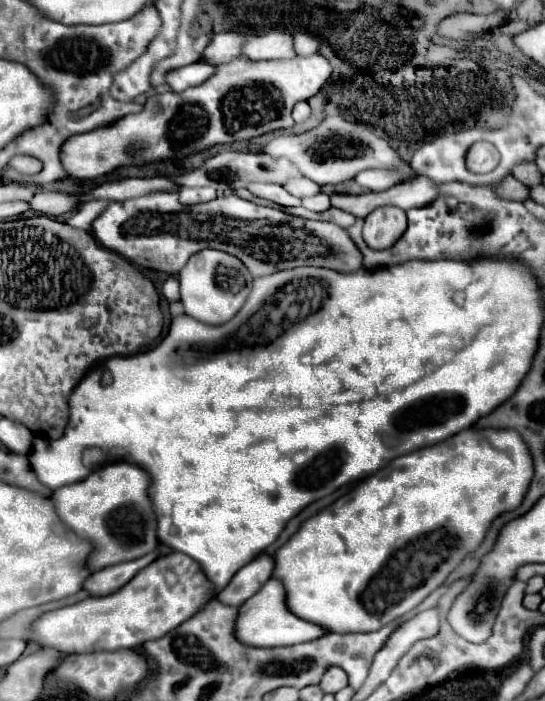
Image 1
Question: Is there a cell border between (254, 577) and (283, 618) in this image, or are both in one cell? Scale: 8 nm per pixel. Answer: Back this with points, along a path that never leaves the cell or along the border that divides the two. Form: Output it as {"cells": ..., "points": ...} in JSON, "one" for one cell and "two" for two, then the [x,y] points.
{"cells":"two","points":[[239,607],[245,604],[246,600],[249,600],[256,592],[259,592],[266,582],[274,578]]}

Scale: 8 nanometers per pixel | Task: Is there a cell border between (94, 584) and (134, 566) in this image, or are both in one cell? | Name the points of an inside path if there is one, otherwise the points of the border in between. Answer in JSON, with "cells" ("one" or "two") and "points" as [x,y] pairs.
{"cells":"one","points":[[110,575]]}

